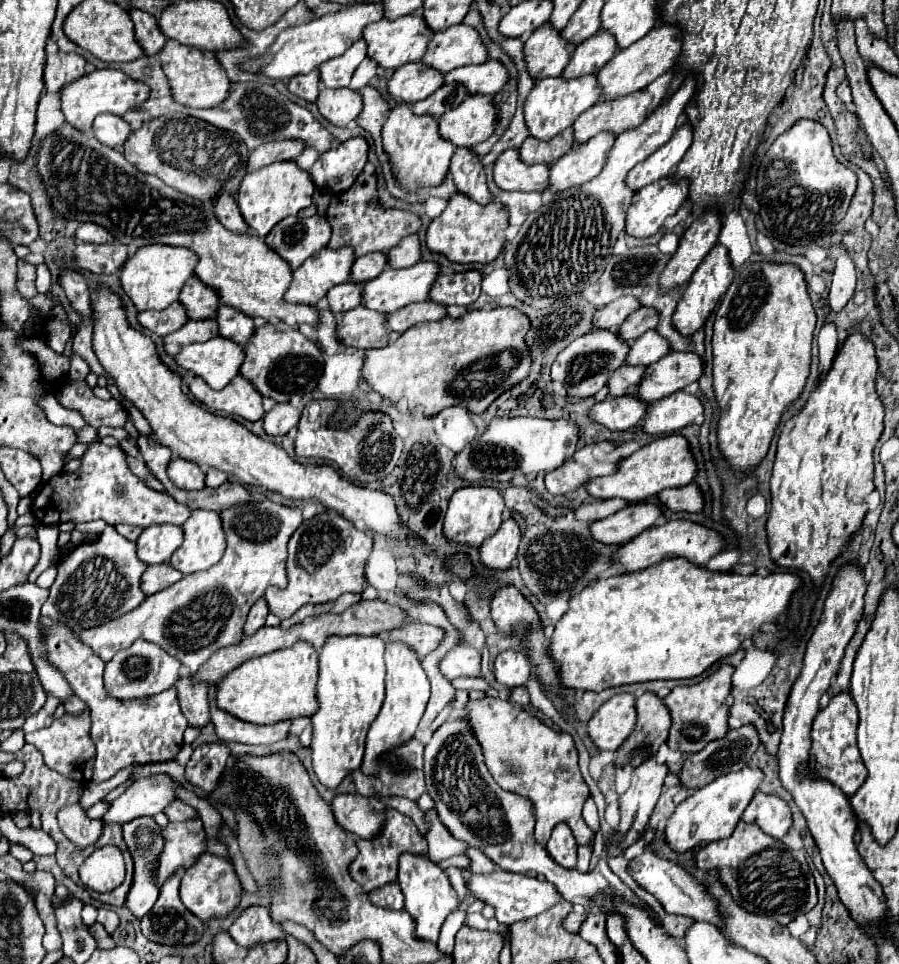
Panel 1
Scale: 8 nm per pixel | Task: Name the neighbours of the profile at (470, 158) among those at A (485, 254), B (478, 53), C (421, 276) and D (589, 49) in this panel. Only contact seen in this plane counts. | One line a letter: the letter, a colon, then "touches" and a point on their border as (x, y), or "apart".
A: touches (474, 199)
B: apart
C: apart
D: apart

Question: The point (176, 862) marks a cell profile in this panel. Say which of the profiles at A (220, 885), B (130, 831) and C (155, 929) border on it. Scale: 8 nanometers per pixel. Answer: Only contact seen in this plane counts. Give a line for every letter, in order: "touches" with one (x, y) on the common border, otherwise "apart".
A: touches (195, 859)
B: touches (158, 858)
C: touches (170, 875)

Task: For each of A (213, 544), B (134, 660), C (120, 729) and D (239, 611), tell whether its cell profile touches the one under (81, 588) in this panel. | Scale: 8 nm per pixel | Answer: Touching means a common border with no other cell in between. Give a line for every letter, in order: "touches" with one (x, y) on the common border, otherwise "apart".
A: apart
B: apart
C: touches (65, 626)
D: touches (112, 619)

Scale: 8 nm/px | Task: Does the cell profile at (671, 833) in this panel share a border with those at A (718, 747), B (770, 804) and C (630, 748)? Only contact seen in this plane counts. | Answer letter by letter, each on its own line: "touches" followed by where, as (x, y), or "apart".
A: touches (722, 775)
B: touches (748, 804)
C: apart

